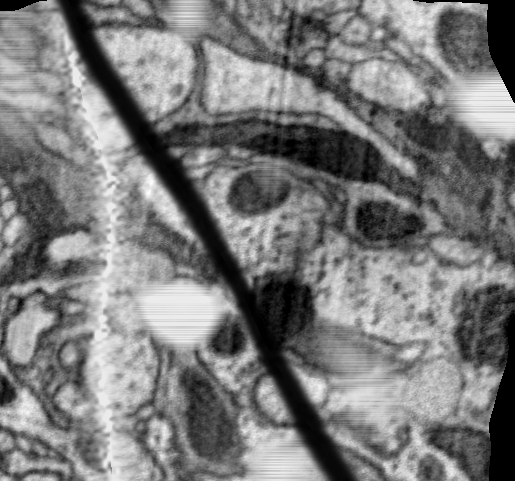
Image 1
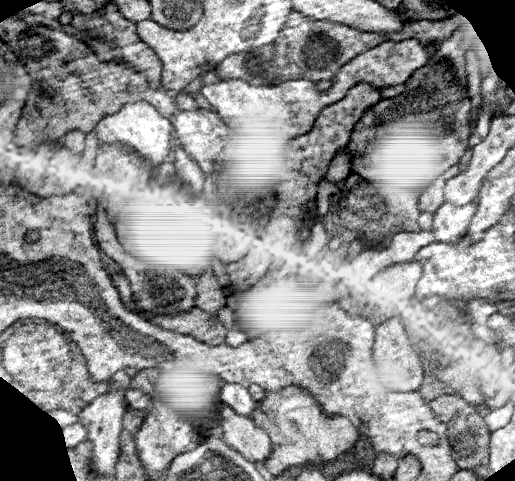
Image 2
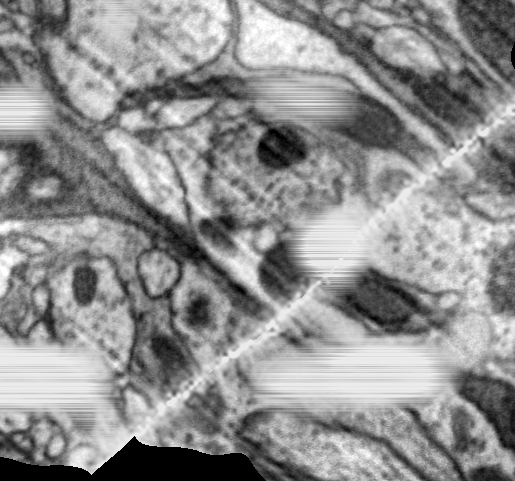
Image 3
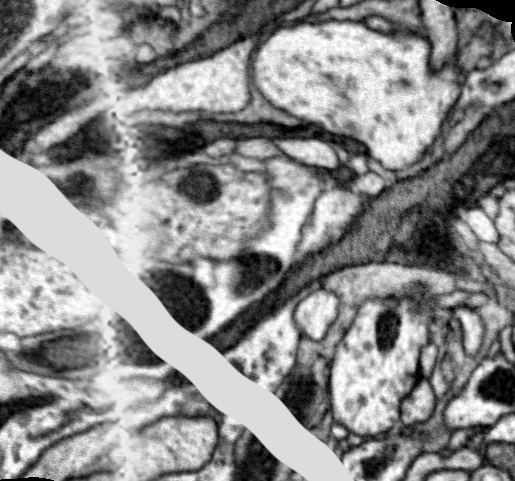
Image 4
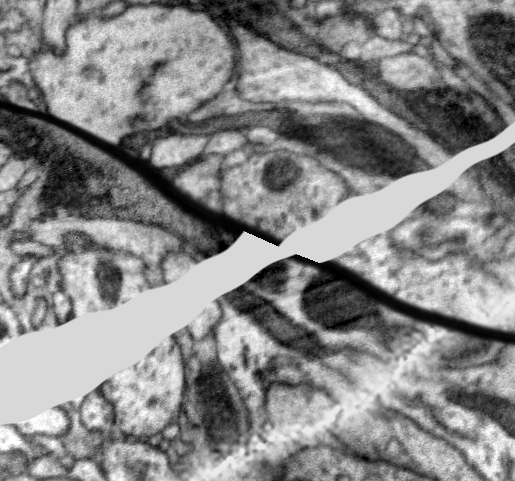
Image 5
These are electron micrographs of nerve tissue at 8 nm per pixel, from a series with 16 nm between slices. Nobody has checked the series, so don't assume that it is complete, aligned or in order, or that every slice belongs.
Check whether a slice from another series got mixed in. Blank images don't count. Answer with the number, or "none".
2

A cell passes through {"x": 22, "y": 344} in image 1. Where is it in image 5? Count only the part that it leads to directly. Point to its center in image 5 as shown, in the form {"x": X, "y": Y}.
{"x": 19, "y": 276}

